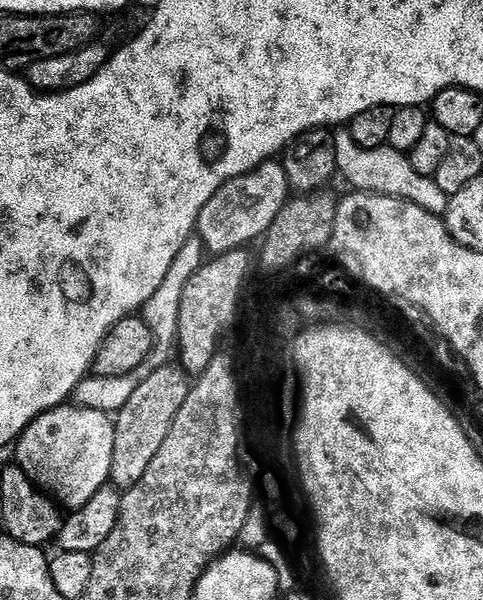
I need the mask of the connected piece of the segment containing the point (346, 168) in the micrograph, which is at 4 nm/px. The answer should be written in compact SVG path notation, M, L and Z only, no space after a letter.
M387 146L375 148L369 152L354 152L350 158L340 156L336 171L357 192L371 192L373 196L389 196L406 202L414 202L414 206L422 206L430 214L443 217L450 208L450 198L438 187L438 182L426 174L418 174L414 166L410 166L407 155Z

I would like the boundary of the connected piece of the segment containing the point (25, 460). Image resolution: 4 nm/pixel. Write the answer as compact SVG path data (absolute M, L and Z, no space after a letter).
M63 404L51 408L35 419L16 441L15 463L31 477L33 483L50 493L61 507L68 510L81 508L109 483L115 429L113 417L106 412L90 410L77 404Z

